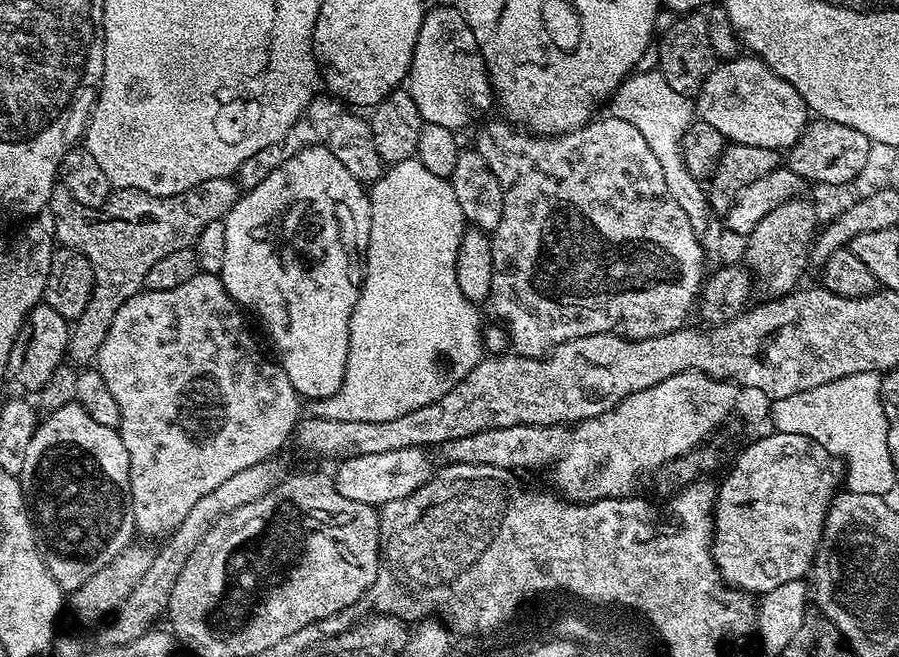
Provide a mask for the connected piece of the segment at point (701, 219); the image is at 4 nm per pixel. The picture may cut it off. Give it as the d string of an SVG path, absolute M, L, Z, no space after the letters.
M659 70L653 72L633 71L631 76L616 88L616 93L612 95L610 101L611 115L622 118L630 122L630 126L635 126L641 133L642 138L656 151L658 162L666 166L676 164L676 168L669 167L666 171L666 186L670 186L670 194L674 194L674 202L686 210L686 218L690 218L690 226L694 226L697 234L701 234L707 228L710 219L710 209L708 206L708 194L705 185L691 176L683 166L684 153L679 147L676 148L668 140L658 140L656 132L672 132L676 128L676 112L684 112L690 108L689 97L678 94L678 90L670 87L670 82Z

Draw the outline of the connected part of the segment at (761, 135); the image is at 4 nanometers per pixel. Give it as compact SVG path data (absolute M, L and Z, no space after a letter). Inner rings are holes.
M742 54L733 60L721 61L712 69L694 98L697 117L718 130L731 143L760 146L762 149L787 150L796 144L810 122L810 109L798 90L773 73L759 57Z

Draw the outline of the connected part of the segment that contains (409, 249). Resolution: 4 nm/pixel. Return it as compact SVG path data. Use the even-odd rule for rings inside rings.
M417 158L403 160L391 165L384 175L376 180L370 188L372 205L372 221L370 222L370 238L368 239L368 255L364 262L364 282L360 285L360 297L354 306L354 314L350 318L350 350L346 358L346 374L340 389L330 398L315 401L314 412L317 416L338 418L342 422L390 422L390 418L402 418L402 414L410 414L410 410L418 410L418 406L430 406L446 390L458 386L474 366L482 358L482 323L476 313L477 305L467 300L458 288L455 277L455 259L458 255L460 239L466 229L466 221L462 209L458 206L457 195L451 179L444 179L430 170Z

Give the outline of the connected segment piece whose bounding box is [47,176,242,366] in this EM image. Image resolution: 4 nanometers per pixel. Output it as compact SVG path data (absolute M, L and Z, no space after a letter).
M223 176L210 178L210 182L202 182L197 188L186 190L173 196L151 196L137 188L121 188L113 191L111 198L101 208L82 206L70 194L70 190L56 187L52 197L48 199L47 211L52 212L54 236L63 247L76 248L87 258L94 270L94 290L90 294L90 302L86 302L86 310L71 325L68 333L67 359L76 366L88 366L93 363L102 350L102 342L106 342L106 334L110 334L110 322L114 322L114 314L122 310L122 306L130 298L134 298L144 288L146 270L166 258L173 250L186 250L195 245L198 234L210 226L210 222L223 220L236 203L240 201L242 189L235 179Z

